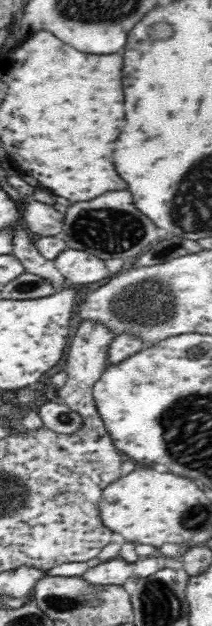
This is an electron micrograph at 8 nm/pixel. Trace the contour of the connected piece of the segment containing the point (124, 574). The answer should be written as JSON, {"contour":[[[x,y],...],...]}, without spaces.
{"contour":[[[120,557],[106,560],[100,564],[89,567],[81,578],[92,585],[121,585],[132,577],[135,564],[128,563]]]}

